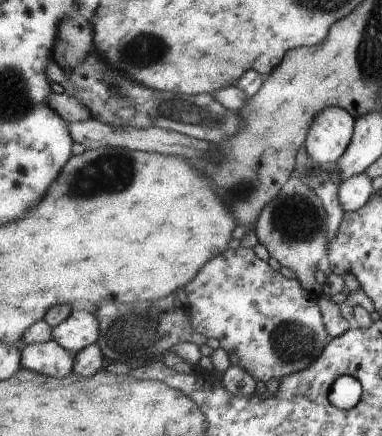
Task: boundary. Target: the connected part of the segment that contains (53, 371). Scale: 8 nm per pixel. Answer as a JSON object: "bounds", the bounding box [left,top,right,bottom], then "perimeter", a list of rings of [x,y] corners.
{"bounds":[21,338,77,379],"perimeter":[[[53,338],[26,345],[21,353],[24,368],[59,379],[72,373],[77,361],[74,352]]]}

